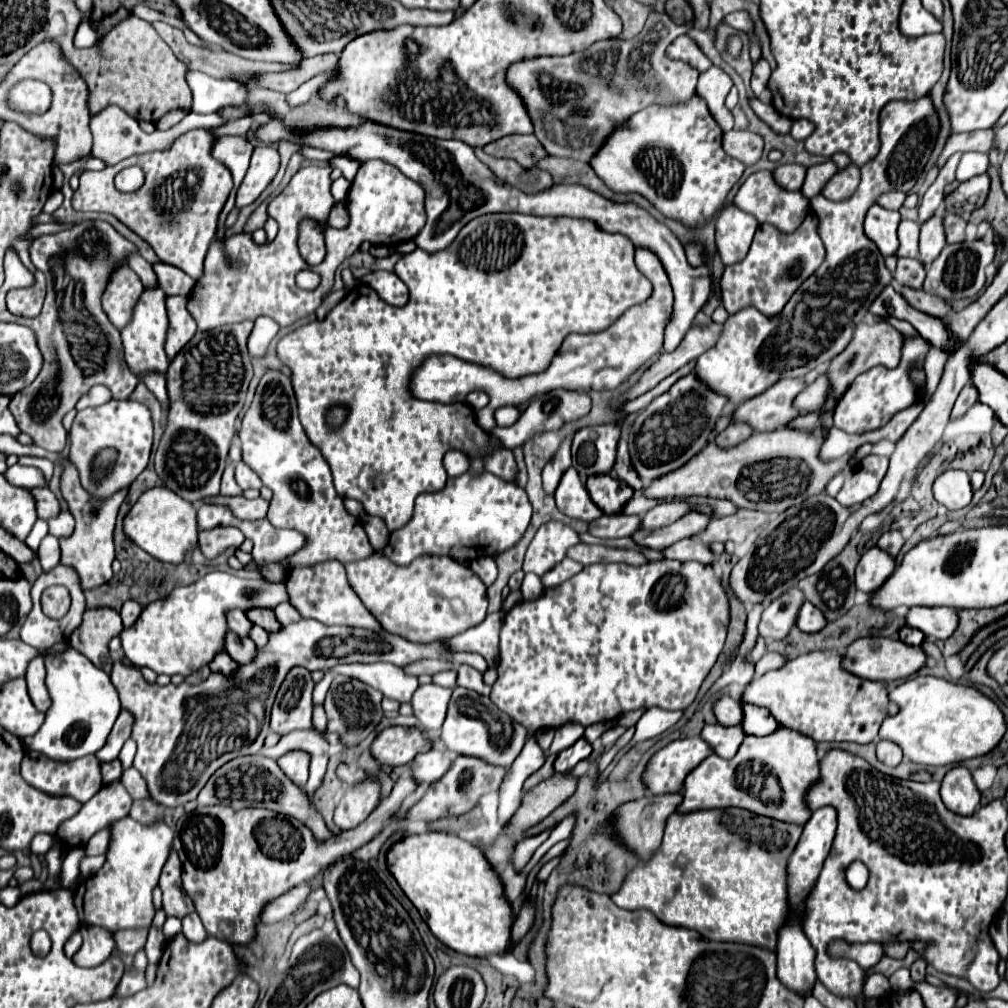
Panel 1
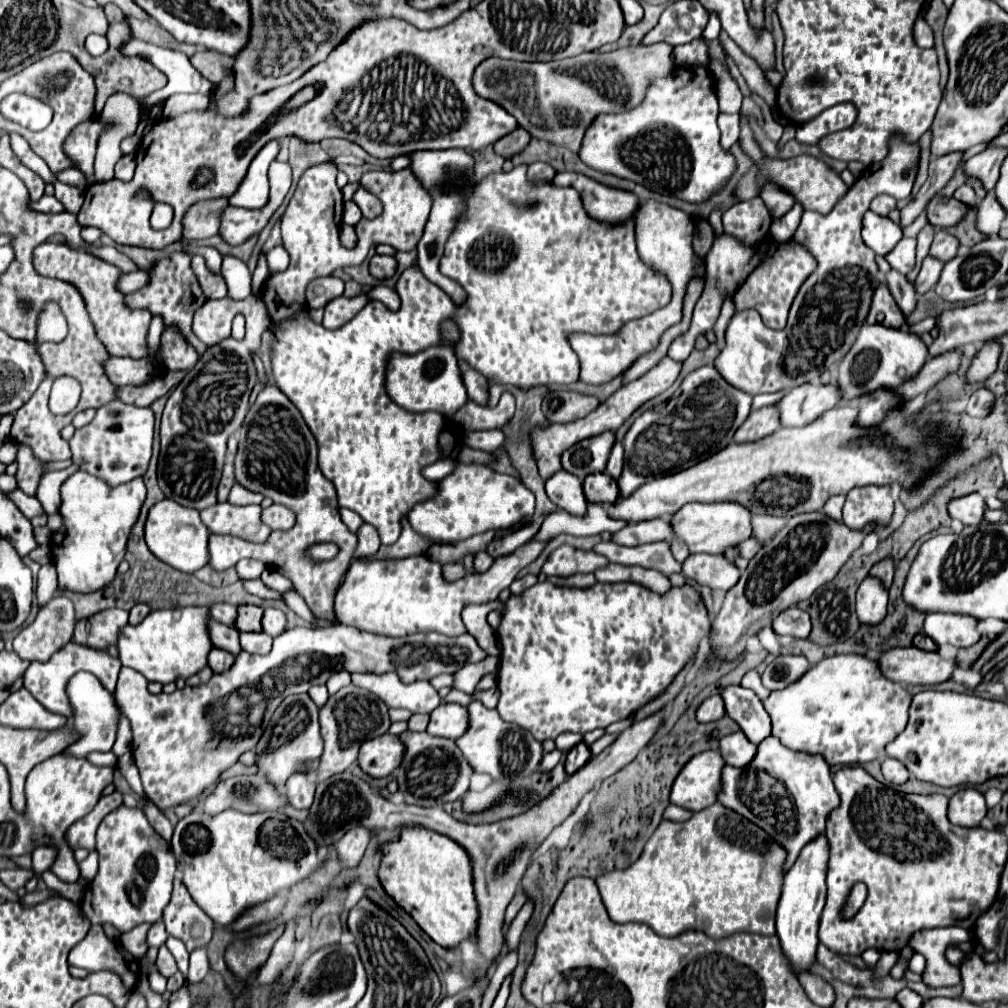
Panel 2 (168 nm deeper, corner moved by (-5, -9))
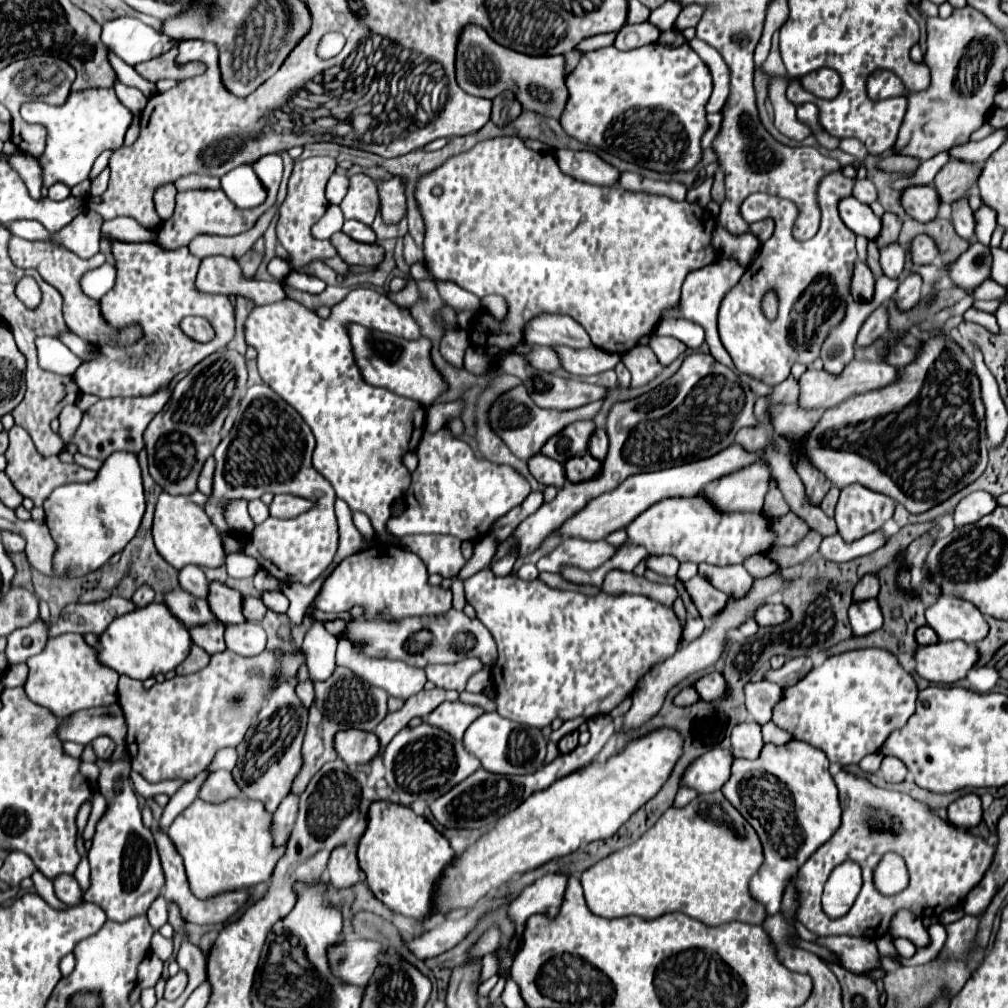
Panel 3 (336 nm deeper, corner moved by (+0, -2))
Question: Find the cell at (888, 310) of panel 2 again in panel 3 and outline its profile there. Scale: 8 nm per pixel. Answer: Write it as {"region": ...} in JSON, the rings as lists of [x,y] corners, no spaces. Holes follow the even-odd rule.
{"region":[[[857,263],[853,269],[853,279],[851,279],[851,295],[855,301],[867,301],[873,299],[873,289],[875,289],[875,277],[871,269],[865,263]]]}

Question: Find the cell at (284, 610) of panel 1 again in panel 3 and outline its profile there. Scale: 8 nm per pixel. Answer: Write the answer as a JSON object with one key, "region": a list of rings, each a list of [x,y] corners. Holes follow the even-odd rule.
{"region":[[[243,597],[243,615],[247,617],[247,621],[261,621],[265,613],[267,613],[267,607],[261,599]]]}

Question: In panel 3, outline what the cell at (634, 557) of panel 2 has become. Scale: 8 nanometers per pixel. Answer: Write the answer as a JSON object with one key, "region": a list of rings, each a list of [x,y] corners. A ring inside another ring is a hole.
{"region":[[[563,539],[563,543],[549,553],[547,557],[541,557],[537,561],[537,569],[559,573],[561,565],[577,565],[581,569],[595,569],[607,559],[611,559],[619,551],[619,547],[609,545],[607,541],[585,541],[585,539]]]}

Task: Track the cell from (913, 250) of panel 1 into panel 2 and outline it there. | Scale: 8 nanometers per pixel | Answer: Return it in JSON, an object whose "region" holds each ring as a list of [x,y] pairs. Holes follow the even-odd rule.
{"region":[[[902,238],[884,258],[888,260],[888,264],[896,272],[908,274],[916,262],[916,240],[914,238]]]}

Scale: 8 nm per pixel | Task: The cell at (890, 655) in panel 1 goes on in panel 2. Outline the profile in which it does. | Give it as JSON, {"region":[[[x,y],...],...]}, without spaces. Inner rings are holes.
{"region":[[[916,646],[884,652],[880,668],[884,676],[902,684],[940,684],[952,678],[958,662],[942,658],[938,652],[926,652]]]}

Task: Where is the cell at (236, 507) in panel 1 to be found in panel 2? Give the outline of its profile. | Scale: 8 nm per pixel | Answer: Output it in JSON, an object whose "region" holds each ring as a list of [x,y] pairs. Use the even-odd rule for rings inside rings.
{"region":[[[272,504],[270,508],[264,510],[264,522],[272,530],[290,530],[296,522],[296,514],[282,504]]]}

